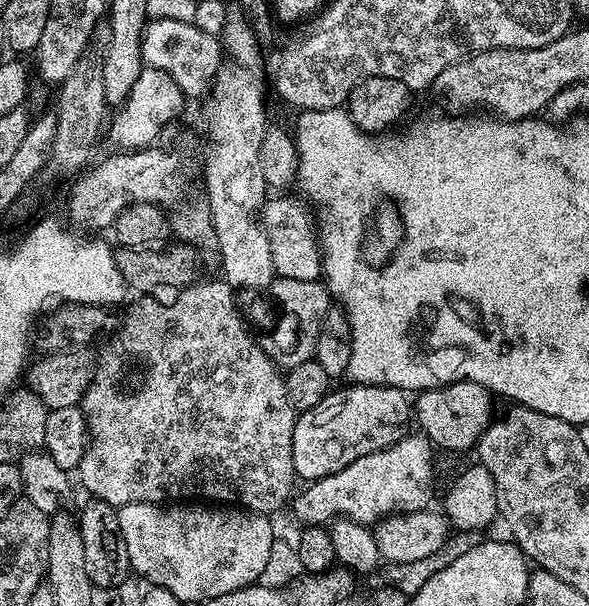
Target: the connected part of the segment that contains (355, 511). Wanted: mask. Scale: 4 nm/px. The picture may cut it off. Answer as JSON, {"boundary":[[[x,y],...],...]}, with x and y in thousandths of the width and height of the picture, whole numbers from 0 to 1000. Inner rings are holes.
{"boundary":[[[693,718],[657,741],[633,744],[633,751],[613,751],[593,771],[557,787],[526,795],[516,814],[503,812],[501,853],[516,868],[553,868],[581,850],[591,860],[635,868],[649,856],[672,847],[715,845],[732,827],[732,792],[739,787],[735,736],[716,718]]]}

